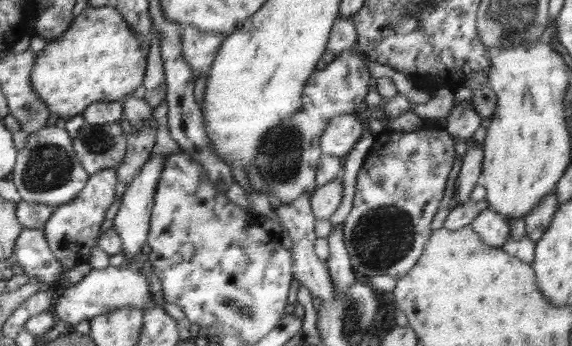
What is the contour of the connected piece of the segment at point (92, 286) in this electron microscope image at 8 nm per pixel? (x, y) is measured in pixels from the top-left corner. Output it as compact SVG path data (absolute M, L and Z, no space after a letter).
M111 266L105 269L91 269L79 282L73 285L59 285L56 301L53 303L51 313L70 325L81 320L92 319L98 314L109 313L110 310L124 306L134 306L143 309L148 300L153 300L149 283L144 270L132 270L129 266Z

